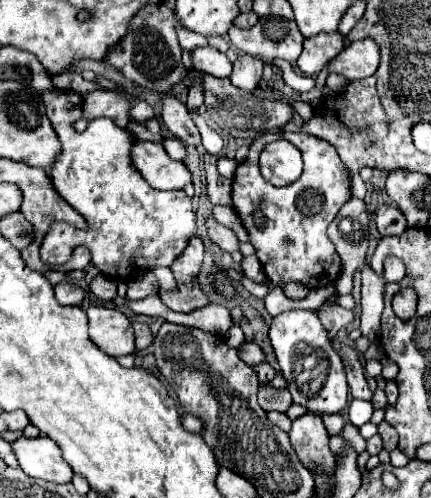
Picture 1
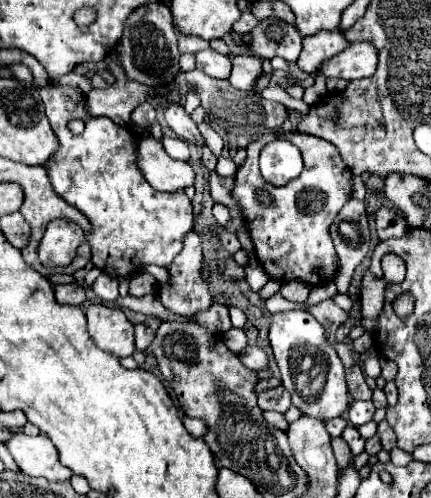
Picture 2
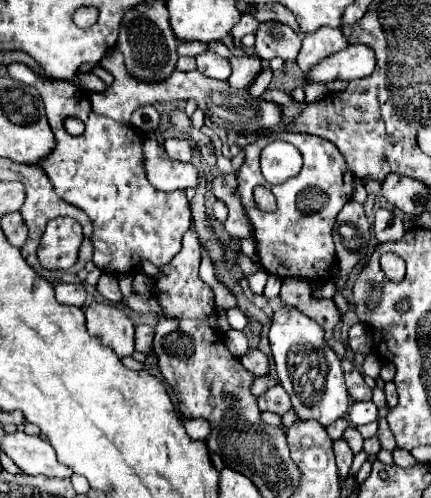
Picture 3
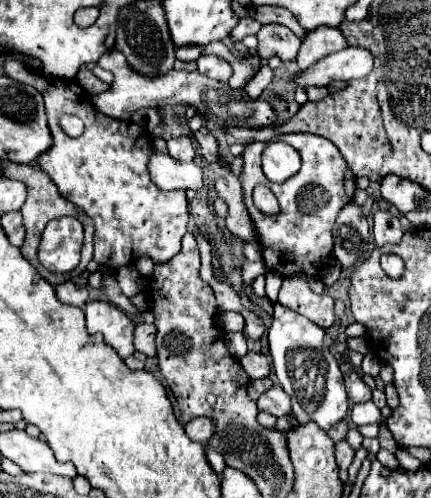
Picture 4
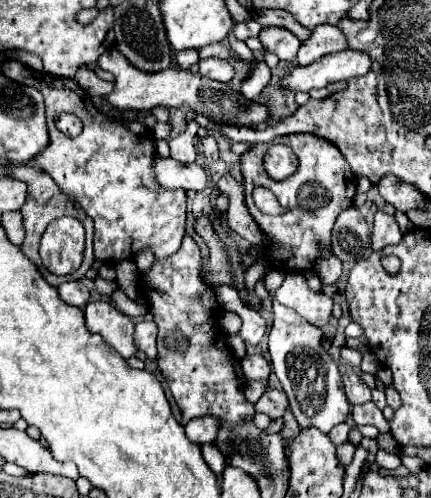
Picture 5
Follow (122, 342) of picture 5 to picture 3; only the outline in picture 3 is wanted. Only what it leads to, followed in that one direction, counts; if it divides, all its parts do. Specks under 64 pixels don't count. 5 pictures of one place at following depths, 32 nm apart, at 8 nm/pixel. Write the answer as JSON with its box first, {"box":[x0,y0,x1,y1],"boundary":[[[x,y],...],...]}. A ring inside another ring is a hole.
{"box":[86,302,134,358],"boundary":[[[92,302],[86,308],[86,322],[90,336],[98,338],[102,346],[116,352],[118,358],[134,352],[134,324],[120,306]]]}

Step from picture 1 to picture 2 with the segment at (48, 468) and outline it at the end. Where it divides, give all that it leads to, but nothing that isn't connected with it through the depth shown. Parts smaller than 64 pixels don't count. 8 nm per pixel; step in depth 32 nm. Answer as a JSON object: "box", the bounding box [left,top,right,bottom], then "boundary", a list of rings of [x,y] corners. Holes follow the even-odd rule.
{"box":[6,432,72,482],"boundary":[[[18,432],[6,442],[6,446],[18,462],[20,470],[28,476],[44,476],[52,482],[64,482],[72,476],[72,470],[60,462],[56,446],[52,444],[52,440],[48,440],[48,436],[32,438]]]}

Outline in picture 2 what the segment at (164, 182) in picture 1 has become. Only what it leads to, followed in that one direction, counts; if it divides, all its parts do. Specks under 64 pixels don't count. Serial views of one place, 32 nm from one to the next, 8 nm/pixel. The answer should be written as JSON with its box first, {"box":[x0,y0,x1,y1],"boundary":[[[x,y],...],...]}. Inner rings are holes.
{"box":[136,138,194,192],"boundary":[[[142,138],[136,148],[136,164],[148,184],[162,192],[184,190],[194,184],[194,170],[188,162],[172,160],[156,138]]]}

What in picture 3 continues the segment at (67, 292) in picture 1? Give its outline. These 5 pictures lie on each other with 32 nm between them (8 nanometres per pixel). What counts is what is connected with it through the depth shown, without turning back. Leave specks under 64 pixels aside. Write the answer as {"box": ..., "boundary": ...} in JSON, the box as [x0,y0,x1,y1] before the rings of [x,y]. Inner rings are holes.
{"box":[56,284,86,306],"boundary":[[[56,284],[56,300],[60,304],[70,306],[84,306],[86,302],[86,290],[82,284]]]}

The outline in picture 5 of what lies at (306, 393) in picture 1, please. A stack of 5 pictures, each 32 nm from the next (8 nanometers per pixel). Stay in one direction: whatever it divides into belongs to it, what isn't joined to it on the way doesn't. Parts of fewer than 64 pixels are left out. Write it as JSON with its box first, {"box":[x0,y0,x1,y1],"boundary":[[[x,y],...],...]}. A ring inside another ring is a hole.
{"box":[270,300,350,434],"boundary":[[[276,300],[274,324],[270,328],[270,356],[272,368],[282,384],[282,390],[288,394],[290,410],[296,416],[300,428],[316,426],[318,430],[328,434],[336,424],[346,420],[350,404],[346,400],[338,366],[322,346],[322,330],[314,324],[308,324],[308,320],[304,320],[300,314]]]}

